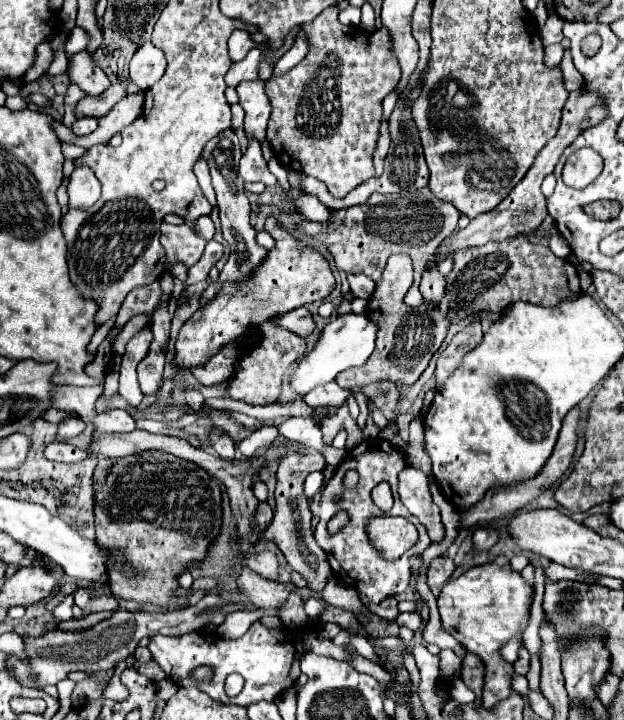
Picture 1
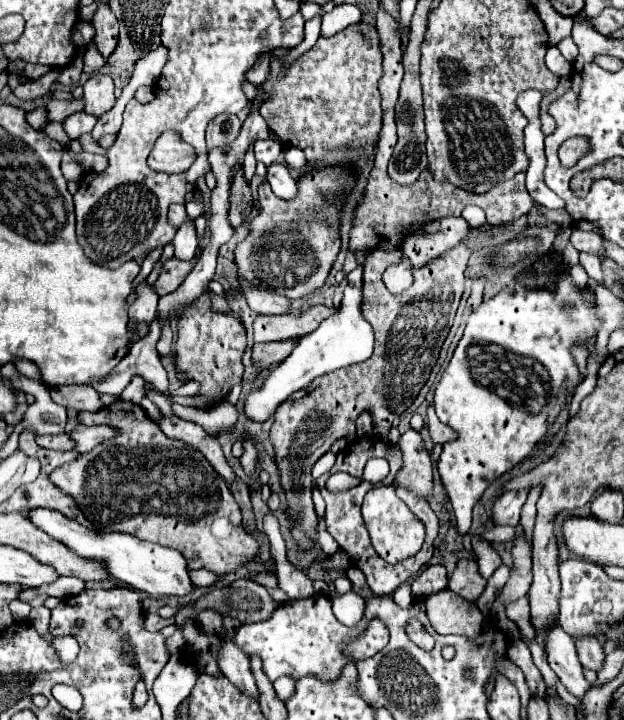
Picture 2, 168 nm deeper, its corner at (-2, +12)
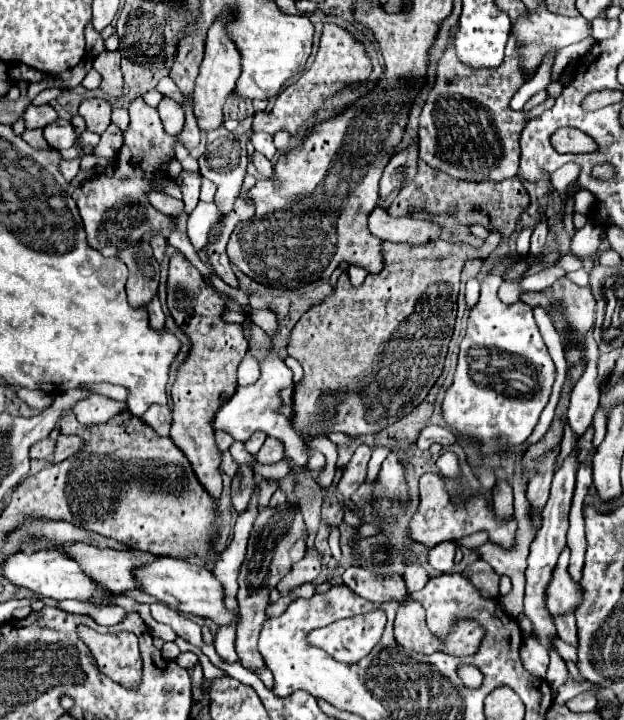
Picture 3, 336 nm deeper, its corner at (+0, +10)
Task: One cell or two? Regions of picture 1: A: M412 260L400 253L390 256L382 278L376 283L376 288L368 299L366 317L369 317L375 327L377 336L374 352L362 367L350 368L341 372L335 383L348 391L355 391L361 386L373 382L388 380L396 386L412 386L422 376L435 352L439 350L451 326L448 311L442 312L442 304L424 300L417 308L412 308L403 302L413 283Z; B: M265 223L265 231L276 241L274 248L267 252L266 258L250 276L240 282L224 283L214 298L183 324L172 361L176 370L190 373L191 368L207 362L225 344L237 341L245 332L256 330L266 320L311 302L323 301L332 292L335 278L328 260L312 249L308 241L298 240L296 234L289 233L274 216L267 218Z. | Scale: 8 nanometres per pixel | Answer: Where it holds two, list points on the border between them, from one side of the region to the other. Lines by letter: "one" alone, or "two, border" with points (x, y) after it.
A: one
B: one

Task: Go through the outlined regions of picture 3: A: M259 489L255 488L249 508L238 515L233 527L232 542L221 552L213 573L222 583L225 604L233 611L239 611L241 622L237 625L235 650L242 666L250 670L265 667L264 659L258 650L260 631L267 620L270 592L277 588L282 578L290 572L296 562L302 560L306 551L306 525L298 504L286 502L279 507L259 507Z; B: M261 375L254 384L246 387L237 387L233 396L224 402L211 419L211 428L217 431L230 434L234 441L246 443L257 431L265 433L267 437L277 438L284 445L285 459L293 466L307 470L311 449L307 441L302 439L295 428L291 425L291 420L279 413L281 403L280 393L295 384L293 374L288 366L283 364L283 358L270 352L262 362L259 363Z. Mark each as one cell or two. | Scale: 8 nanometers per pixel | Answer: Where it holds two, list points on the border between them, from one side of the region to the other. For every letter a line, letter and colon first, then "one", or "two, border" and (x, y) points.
A: two, border (259, 507), (246, 540), (244, 560), (236, 578), (238, 609)
B: one

